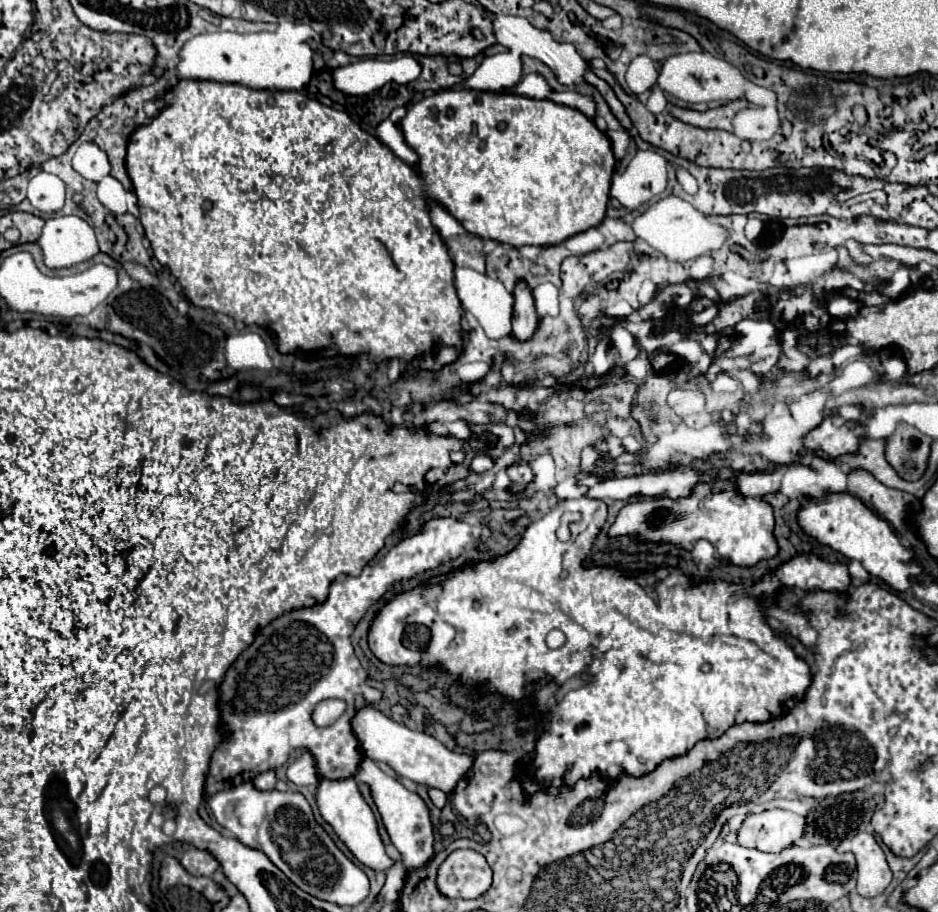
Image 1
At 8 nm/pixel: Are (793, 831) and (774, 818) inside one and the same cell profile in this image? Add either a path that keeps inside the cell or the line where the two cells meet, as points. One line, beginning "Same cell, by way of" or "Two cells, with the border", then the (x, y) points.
Same cell, by way of (787, 819)

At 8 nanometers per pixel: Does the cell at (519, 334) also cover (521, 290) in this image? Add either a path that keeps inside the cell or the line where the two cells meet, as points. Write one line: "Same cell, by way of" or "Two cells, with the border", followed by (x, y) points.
Same cell, by way of (523, 312)

